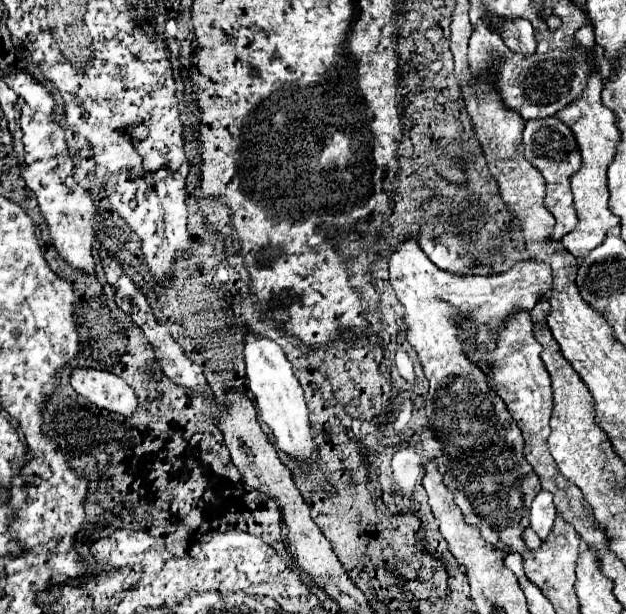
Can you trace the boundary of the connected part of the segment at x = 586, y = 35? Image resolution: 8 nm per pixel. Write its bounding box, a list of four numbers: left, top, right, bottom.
[575,21,595,49]

